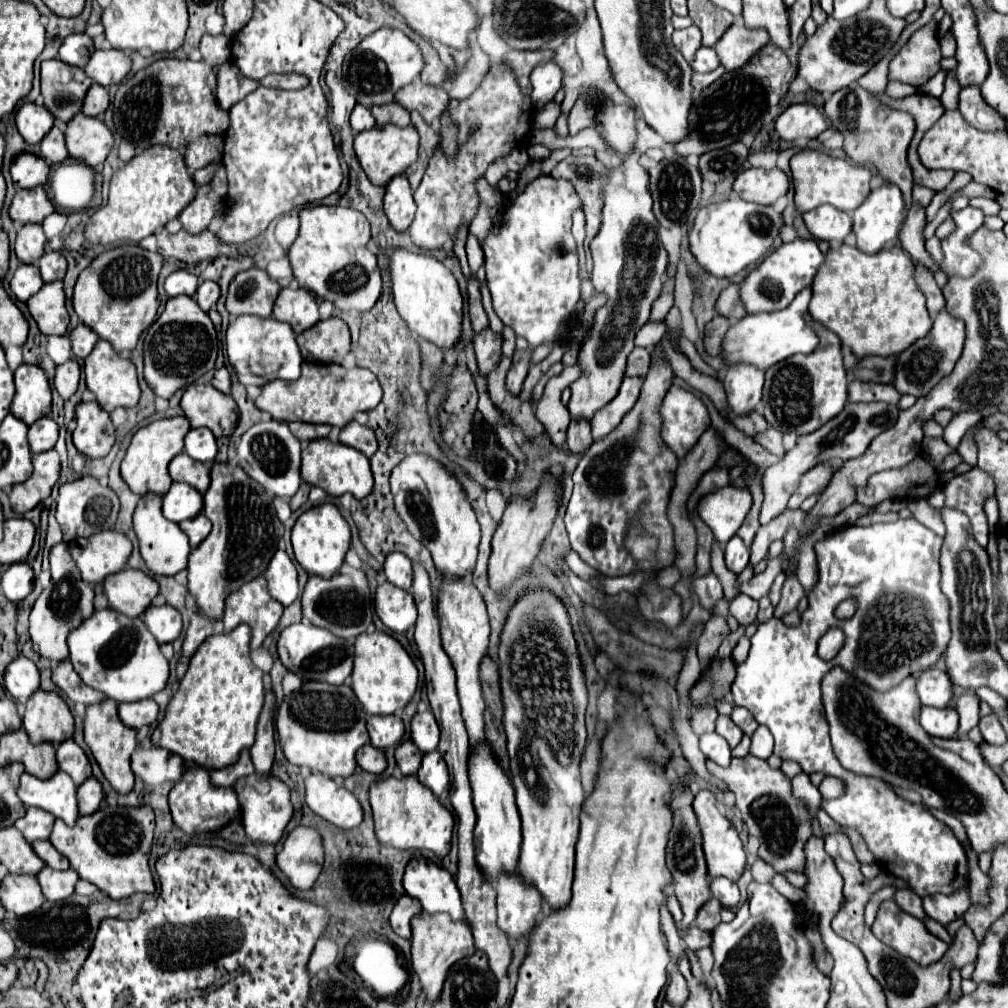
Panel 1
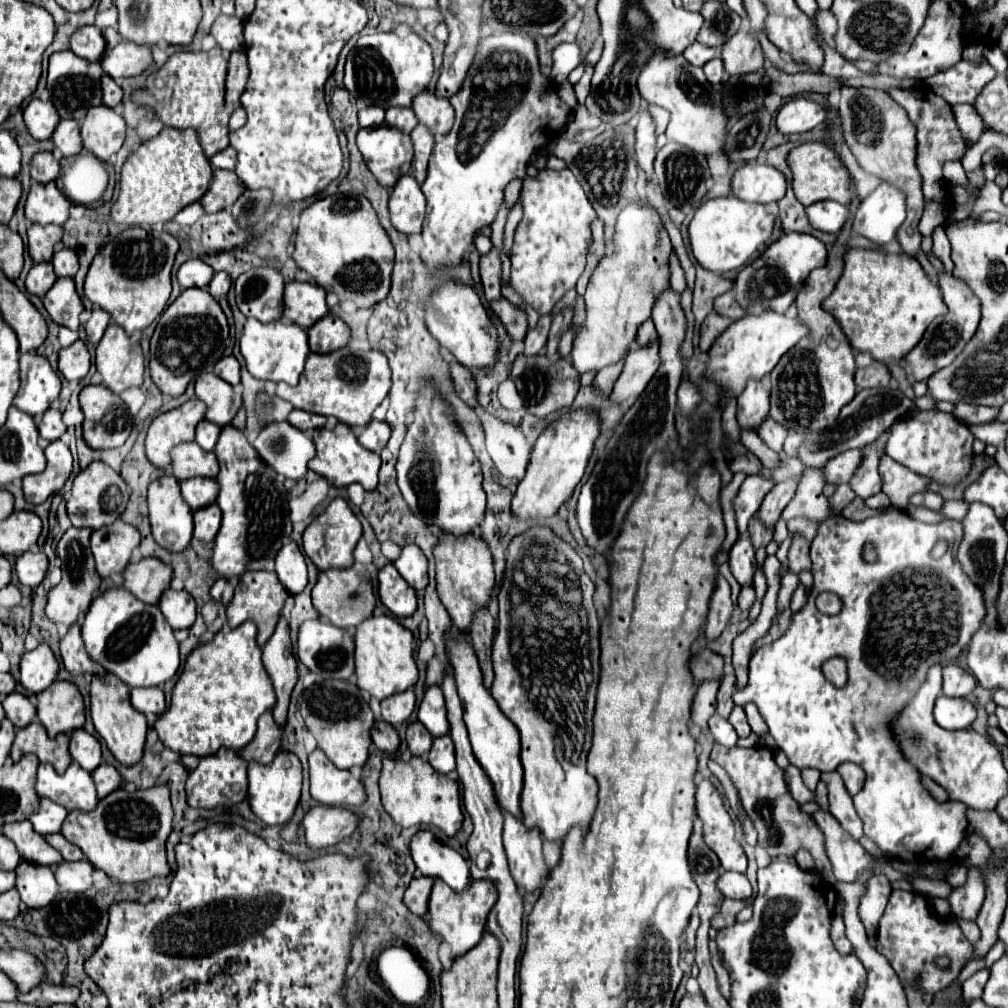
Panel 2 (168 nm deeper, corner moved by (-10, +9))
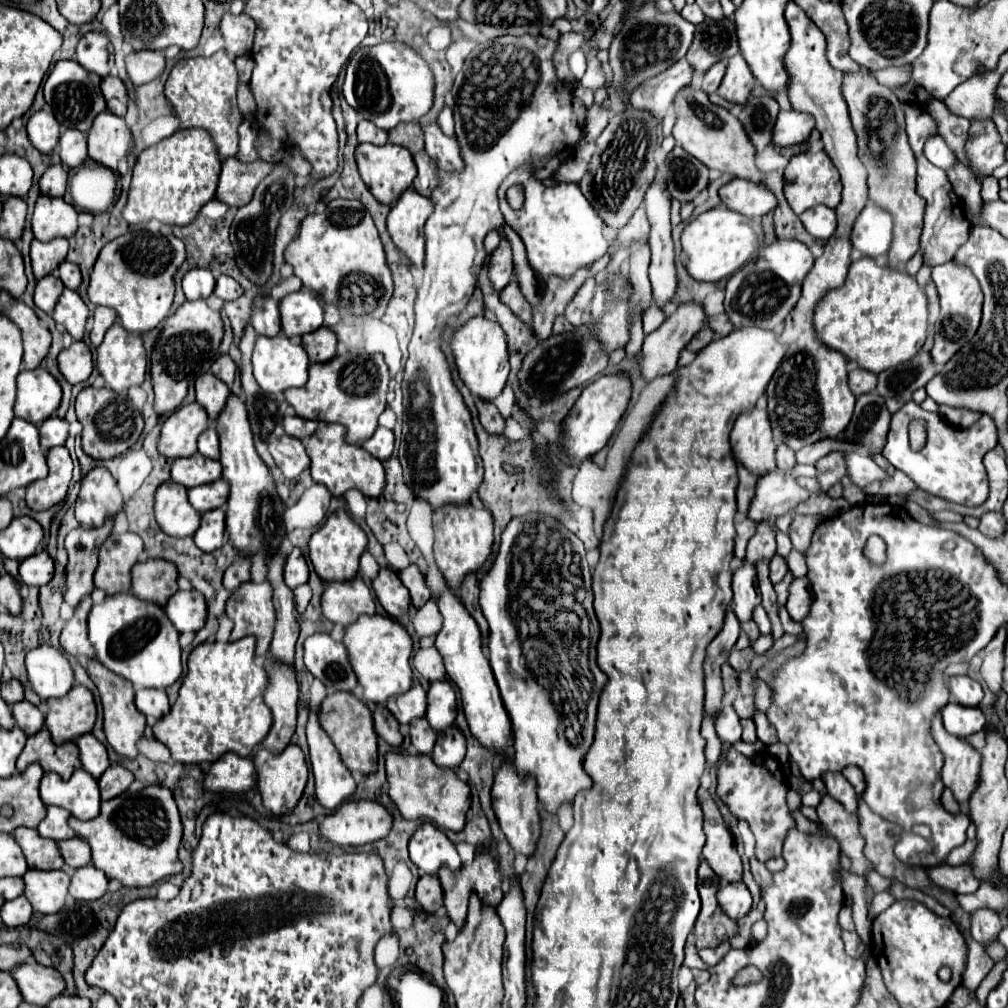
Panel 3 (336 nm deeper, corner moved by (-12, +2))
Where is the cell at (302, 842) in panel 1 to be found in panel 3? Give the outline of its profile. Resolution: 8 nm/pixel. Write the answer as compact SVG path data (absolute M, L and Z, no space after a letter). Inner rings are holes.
M348 800L320 822L326 840L342 846L364 846L388 836L392 814L376 800Z

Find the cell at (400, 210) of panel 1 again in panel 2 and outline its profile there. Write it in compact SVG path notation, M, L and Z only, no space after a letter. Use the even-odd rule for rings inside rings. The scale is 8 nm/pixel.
M410 173L402 175L402 179L398 179L398 183L394 185L388 209L392 223L400 233L420 233L426 199L418 181Z

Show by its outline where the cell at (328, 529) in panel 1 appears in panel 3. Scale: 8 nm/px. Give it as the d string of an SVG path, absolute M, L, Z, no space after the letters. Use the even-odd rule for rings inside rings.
M340 508L332 512L324 522L324 526L320 526L310 538L310 560L314 564L316 574L324 582L332 582L332 580L342 582L342 580L354 578L358 572L358 560L366 550L366 544L368 544L366 532L348 516L346 510Z

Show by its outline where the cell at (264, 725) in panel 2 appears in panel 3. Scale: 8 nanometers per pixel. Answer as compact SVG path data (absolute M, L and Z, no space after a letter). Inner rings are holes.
M272 656L266 658L264 668L268 674L264 702L272 710L274 722L262 746L278 754L290 744L290 738L296 728L298 682L296 682L296 674L288 670L288 666L276 666L276 662L272 662Z

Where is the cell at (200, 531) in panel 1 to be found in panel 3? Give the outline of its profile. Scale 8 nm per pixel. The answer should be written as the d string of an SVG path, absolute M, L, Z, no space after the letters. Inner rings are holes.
M216 508L202 514L202 524L194 534L194 542L202 552L220 550L226 544L224 534L224 510Z

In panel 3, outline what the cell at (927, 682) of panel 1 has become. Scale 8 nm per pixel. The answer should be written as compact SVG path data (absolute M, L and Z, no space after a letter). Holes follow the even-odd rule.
M950 676L948 688L950 688L950 698L964 706L978 706L984 698L982 686L970 676Z

